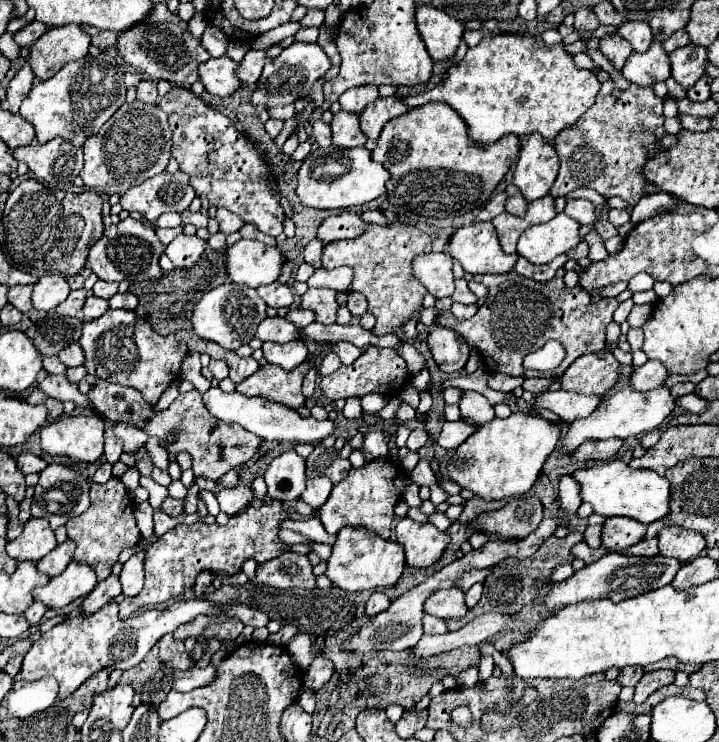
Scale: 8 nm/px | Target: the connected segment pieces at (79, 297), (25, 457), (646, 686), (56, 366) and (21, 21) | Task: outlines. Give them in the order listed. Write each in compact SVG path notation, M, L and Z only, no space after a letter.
M78 289L78 291L72 291L68 295L68 299L56 309L58 315L78 315L82 305L84 305L84 299L86 299L86 289Z
M22 453L22 455L18 455L18 469L24 473L24 475L28 475L28 473L40 473L48 463L42 459L42 457L38 457L38 455L32 455L32 453Z
M652 671L644 673L640 683L634 689L634 703L642 703L646 697L650 697L656 689L670 685L674 681L674 671Z
M44 357L42 365L44 365L46 373L64 373L66 371L66 367L62 365L62 361L58 357Z
M30 9L30 11L26 13L26 15L22 15L22 17L14 17L14 19L10 19L10 23L8 23L8 27L6 27L6 31L14 35L14 33L16 33L18 29L22 29L22 27L26 27L28 23L32 23L32 21L34 21L34 17L32 17L32 15L34 15L34 11Z

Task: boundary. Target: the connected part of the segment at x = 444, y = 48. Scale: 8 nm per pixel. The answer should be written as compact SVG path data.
M426 5L416 7L416 27L434 61L452 57L464 33L464 25L458 19Z

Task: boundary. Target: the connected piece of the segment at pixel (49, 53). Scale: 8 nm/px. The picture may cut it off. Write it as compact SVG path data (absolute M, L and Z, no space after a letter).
M80 25L52 27L30 47L30 67L38 79L50 79L62 65L82 59L88 53L90 35Z

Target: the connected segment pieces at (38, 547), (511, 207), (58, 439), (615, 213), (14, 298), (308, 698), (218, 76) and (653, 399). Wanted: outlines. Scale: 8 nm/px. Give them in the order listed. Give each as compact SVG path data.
M30 519L24 525L24 531L14 541L8 541L6 551L10 557L20 561L40 561L44 555L48 555L56 547L56 537L46 519Z
M512 185L506 187L506 193L508 193L508 199L506 199L506 211L512 213L512 215L526 215L526 207L530 205L530 201L526 197L522 197L522 193L518 193L516 189L512 189Z
M98 415L62 417L42 427L42 451L74 461L96 461L104 451L104 419Z
M610 209L610 211L608 211L608 221L610 221L614 227L622 227L624 223L630 221L630 215L628 215L628 211L624 211L624 209Z
M14 285L14 287L8 287L8 303L14 305L18 311L26 313L32 307L32 303L30 303L32 287L34 285Z
M304 687L304 691L302 691L300 697L298 697L298 703L302 705L304 711L312 713L312 711L314 711L314 705L316 705L316 701L314 701L314 691L310 691L310 689Z
M226 55L218 57L218 59L210 59L210 61L206 61L206 63L202 63L198 67L200 81L204 83L208 93L220 95L220 97L228 97L240 87L238 77L234 75L236 67L238 65Z
M620 385L620 389L610 391L606 395L606 399L596 407L596 411L592 415L588 415L586 419L576 419L568 427L568 433L564 439L564 449L574 451L586 439L610 439L610 437L628 439L628 437L634 437L640 433L648 433L648 431L656 429L674 409L676 409L676 397L672 395L672 391L668 387L658 387L652 391L636 391L628 385Z

